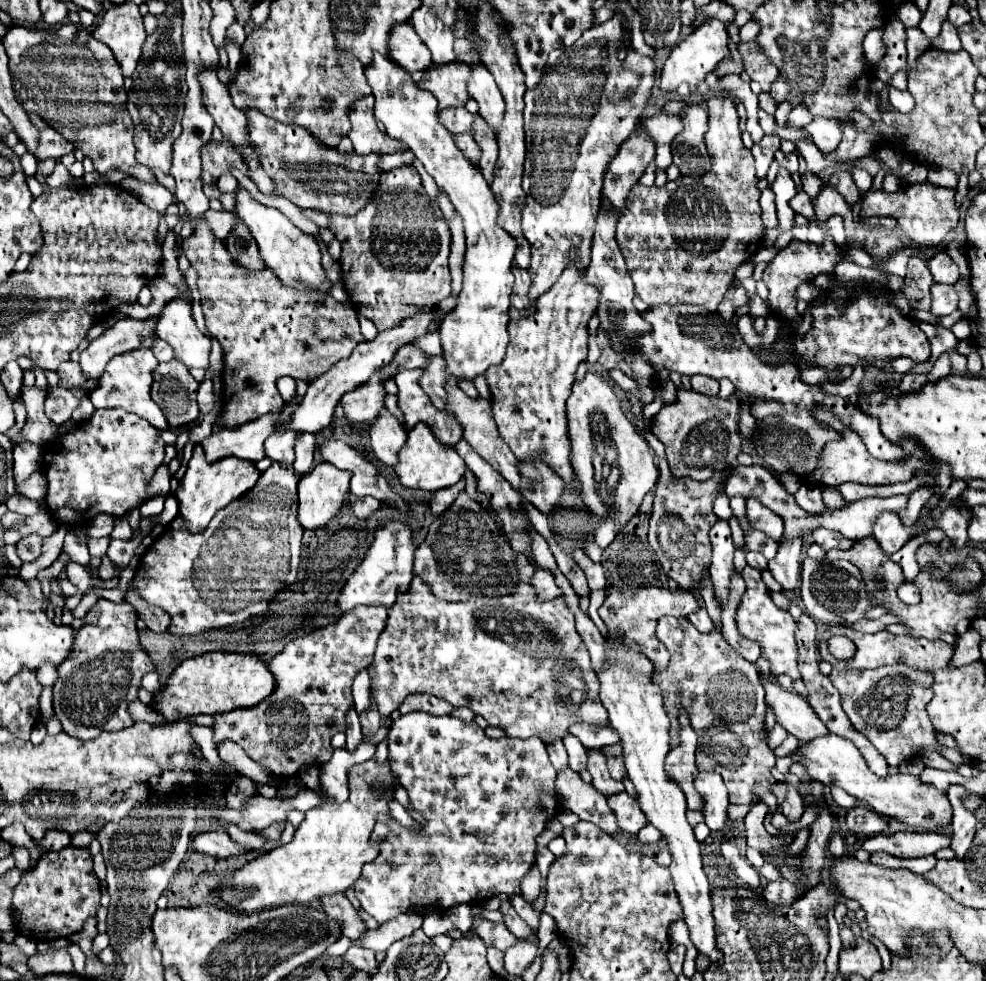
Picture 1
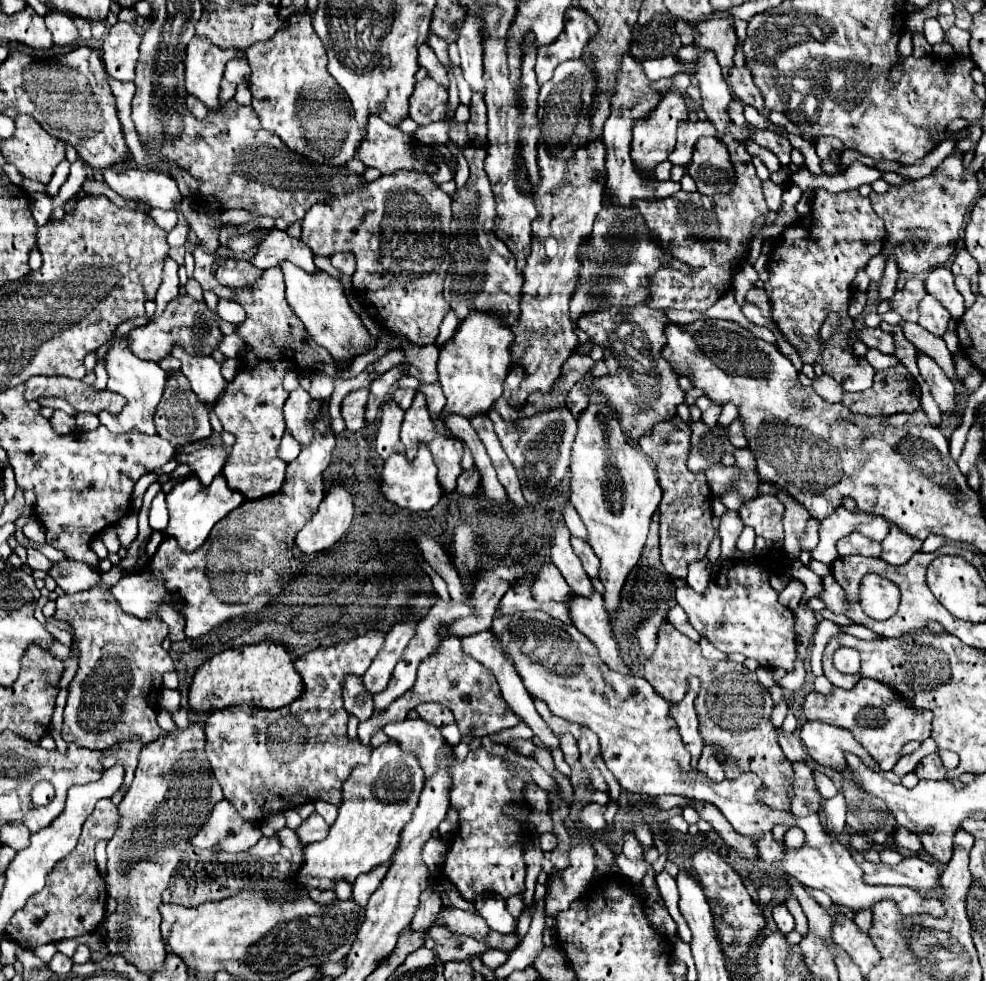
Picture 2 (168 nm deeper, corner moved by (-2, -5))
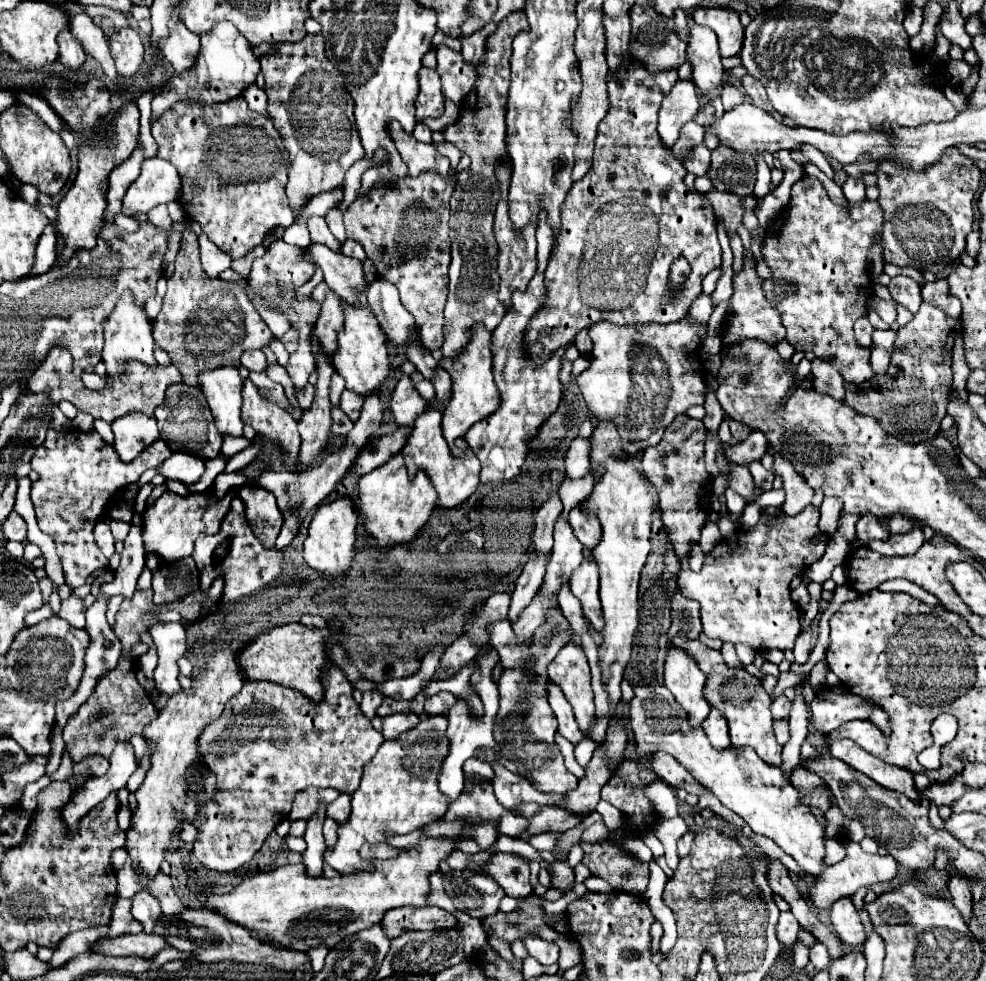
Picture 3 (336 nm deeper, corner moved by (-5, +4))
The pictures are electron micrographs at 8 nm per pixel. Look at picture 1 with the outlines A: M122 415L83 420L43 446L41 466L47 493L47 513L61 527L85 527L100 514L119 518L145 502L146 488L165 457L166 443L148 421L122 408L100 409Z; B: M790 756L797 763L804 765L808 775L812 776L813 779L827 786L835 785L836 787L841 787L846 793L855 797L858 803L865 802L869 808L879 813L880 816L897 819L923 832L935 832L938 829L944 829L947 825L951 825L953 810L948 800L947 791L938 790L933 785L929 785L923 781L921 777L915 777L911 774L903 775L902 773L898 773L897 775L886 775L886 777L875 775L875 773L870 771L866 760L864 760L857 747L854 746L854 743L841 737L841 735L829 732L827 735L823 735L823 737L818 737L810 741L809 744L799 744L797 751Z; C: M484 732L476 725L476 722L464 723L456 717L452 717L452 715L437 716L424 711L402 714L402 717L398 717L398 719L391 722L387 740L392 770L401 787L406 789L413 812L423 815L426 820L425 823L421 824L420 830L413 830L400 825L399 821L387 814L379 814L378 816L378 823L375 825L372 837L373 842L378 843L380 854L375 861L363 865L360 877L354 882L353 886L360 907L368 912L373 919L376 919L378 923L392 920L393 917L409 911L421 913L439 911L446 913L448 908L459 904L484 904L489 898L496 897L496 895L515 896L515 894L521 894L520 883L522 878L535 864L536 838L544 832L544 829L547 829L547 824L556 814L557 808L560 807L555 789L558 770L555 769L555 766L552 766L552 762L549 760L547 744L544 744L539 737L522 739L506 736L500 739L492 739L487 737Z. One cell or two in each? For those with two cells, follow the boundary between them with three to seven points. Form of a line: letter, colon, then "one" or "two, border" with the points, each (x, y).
A: one
B: one
C: one

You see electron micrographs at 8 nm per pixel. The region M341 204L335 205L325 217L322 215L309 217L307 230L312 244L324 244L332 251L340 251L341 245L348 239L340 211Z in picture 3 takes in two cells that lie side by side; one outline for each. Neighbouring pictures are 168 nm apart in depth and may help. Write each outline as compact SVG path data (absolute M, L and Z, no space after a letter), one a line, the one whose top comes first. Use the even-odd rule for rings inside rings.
M339 203L339 205L335 205L333 209L329 210L329 213L325 215L325 219L333 236L343 245L348 237L344 228L343 216L340 211L341 204L342 203Z
M314 215L309 217L307 226L307 230L310 233L309 239L311 239L312 244L324 244L332 251L340 251L342 244L329 230L325 217L322 217L322 215Z

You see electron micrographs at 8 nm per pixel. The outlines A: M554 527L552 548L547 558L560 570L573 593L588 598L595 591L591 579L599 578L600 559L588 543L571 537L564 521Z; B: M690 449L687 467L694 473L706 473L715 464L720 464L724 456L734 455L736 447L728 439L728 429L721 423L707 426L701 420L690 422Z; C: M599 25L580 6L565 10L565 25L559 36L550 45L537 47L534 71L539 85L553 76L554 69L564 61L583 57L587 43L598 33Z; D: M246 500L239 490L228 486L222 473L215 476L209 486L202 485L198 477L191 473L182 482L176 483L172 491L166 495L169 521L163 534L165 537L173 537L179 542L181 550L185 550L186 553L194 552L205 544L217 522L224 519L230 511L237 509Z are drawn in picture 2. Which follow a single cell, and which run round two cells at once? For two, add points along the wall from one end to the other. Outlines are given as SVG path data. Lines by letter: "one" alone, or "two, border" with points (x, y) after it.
A: two, border (571, 537), (572, 551), (581, 563), (585, 573), (591, 578)
B: one
C: one
D: one

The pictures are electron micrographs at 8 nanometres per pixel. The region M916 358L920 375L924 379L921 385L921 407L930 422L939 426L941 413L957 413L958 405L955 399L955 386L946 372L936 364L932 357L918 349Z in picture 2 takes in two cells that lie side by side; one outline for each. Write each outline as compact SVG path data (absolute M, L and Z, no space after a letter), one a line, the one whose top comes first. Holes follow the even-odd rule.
M918 349L916 358L920 375L924 379L924 384L929 386L934 401L938 404L941 413L957 413L958 405L955 399L955 386L948 378L946 372L936 364L932 357Z
M924 383L921 385L921 407L923 407L924 412L926 412L926 416L930 419L930 422L935 425L939 426L941 423L941 411L934 401L934 397L930 392L929 386L925 385Z

